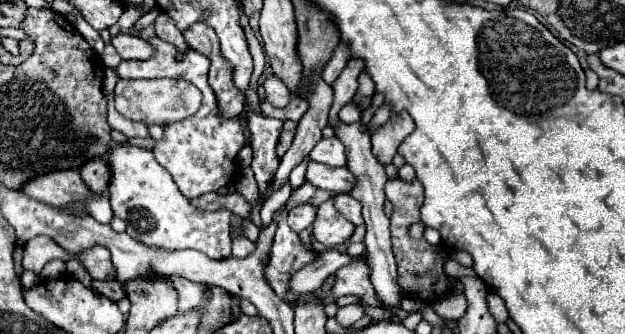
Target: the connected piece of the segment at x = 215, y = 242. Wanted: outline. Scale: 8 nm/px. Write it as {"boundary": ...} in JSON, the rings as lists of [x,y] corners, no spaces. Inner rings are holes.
{"boundary":[[[112,143],[108,153],[110,153],[108,163],[112,167],[112,179],[110,179],[110,187],[108,187],[110,203],[114,209],[114,215],[120,215],[128,223],[126,233],[132,239],[138,239],[140,243],[146,243],[148,247],[162,247],[162,249],[170,249],[170,251],[174,251],[174,249],[196,249],[196,251],[206,253],[210,259],[228,259],[230,257],[230,251],[232,251],[230,217],[232,217],[232,213],[228,209],[220,209],[214,213],[198,211],[186,197],[180,195],[178,185],[174,183],[170,173],[164,171],[162,165],[156,163],[150,149],[134,147],[130,143],[124,143],[124,145]]]}

